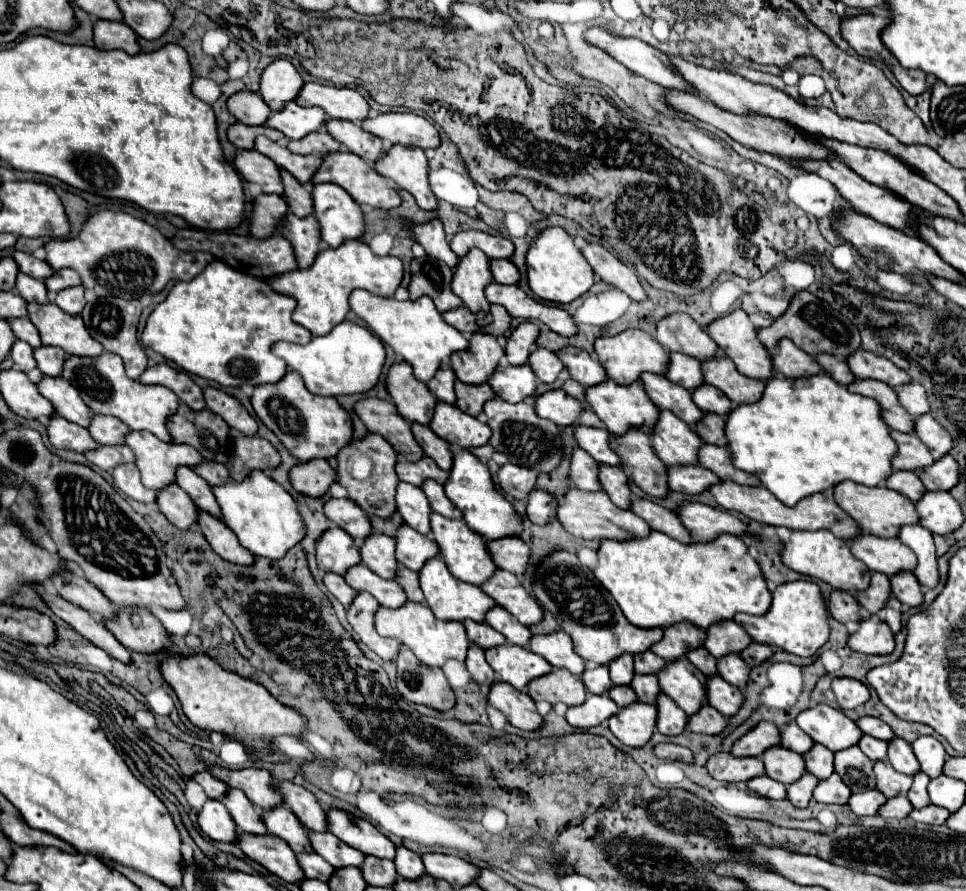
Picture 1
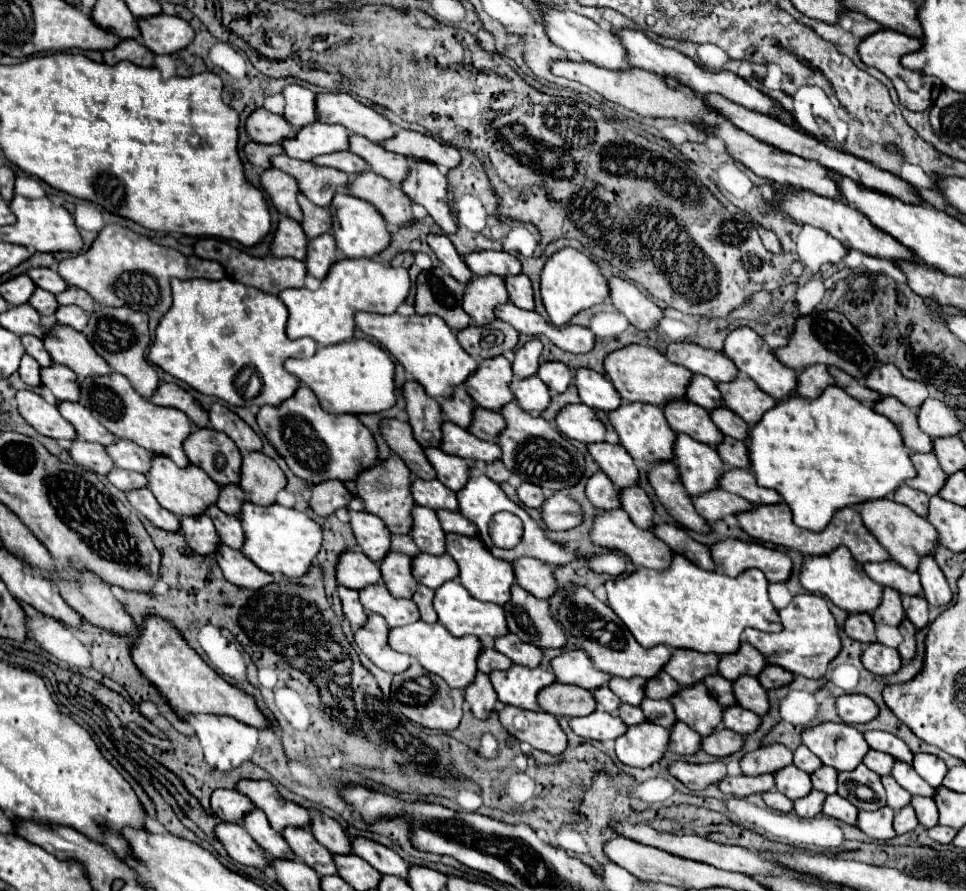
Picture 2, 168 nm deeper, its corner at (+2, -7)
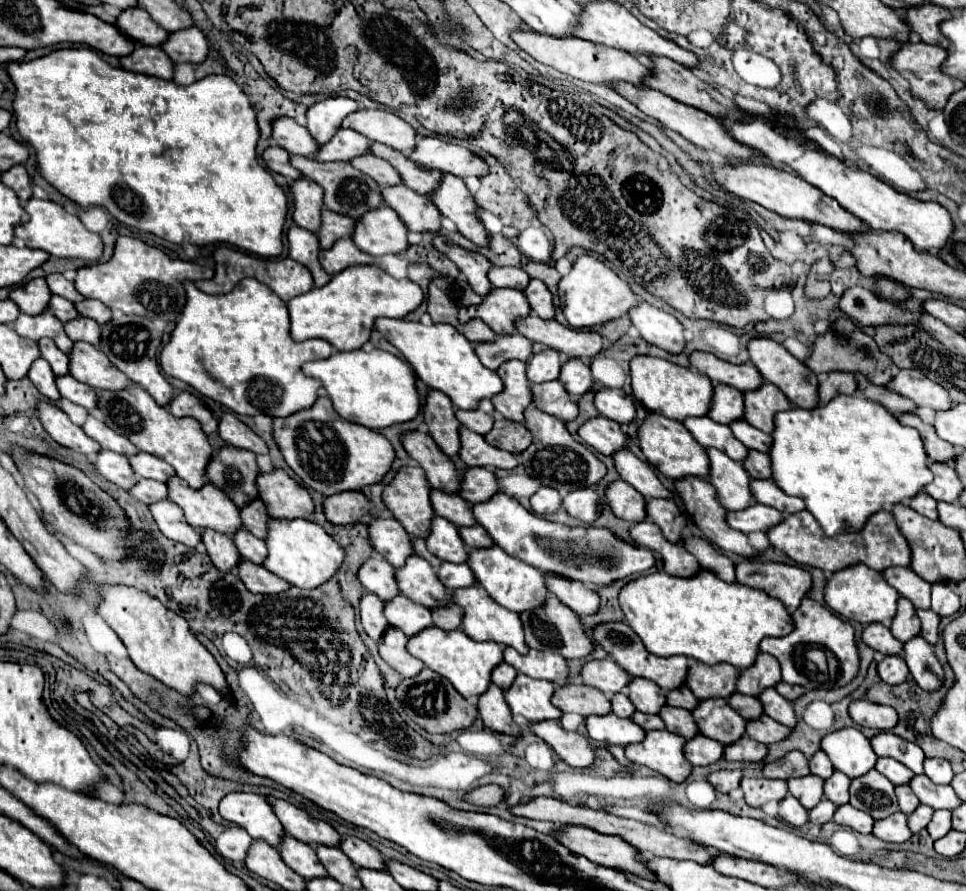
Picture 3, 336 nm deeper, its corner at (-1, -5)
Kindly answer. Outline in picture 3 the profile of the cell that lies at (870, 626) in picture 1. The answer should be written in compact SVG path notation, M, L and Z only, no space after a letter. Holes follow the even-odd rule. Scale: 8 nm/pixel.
M885 656L877 664L877 672L879 672L881 680L887 684L901 684L901 682L905 682L909 668L901 656Z

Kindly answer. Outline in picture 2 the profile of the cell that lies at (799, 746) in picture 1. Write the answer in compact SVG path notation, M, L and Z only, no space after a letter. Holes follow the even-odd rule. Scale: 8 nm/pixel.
M804 744L798 746L798 750L794 750L794 766L798 766L800 770L812 774L822 766L822 760L818 756L814 756Z

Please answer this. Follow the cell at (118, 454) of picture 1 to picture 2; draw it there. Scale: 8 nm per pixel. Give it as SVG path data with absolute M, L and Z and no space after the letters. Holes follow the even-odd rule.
M114 468L114 472L108 474L108 480L122 492L130 492L130 490L138 490L144 488L148 478L144 474L136 474L136 472L126 472L120 468Z

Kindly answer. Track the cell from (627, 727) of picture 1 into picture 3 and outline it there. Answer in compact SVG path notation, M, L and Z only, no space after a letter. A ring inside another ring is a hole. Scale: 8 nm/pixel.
M649 730L641 742L625 746L625 756L673 782L683 782L691 772L691 764L683 756L683 744L685 738L669 730Z

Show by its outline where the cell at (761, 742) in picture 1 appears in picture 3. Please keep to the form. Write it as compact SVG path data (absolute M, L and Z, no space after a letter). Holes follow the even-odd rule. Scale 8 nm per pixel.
M797 750L787 752L785 758L779 758L775 762L767 762L761 772L765 778L781 778L781 780L793 778L793 776L805 776L805 774L809 774L807 756Z

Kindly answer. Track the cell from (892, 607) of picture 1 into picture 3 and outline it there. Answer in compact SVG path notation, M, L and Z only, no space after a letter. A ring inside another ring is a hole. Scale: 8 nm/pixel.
M913 636L903 644L903 658L911 670L915 682L925 690L935 690L943 682L943 668L933 654L929 642L923 636Z

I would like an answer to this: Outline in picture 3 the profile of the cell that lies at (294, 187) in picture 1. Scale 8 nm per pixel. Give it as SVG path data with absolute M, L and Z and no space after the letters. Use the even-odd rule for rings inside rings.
M323 208L323 212L321 212L321 228L317 232L321 248L329 248L335 240L351 236L353 228L355 228L355 220L353 218Z

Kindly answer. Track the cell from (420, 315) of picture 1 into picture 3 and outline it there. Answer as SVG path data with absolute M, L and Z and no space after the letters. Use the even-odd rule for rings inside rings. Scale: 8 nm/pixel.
M377 318L375 328L405 356L405 360L413 366L417 376L429 388L445 392L457 408L471 410L481 398L491 398L493 394L503 390L503 382L497 372L485 368L473 352L473 342L469 342L461 332L453 330L453 326L449 324L441 322L425 326L421 322L409 322L403 318Z

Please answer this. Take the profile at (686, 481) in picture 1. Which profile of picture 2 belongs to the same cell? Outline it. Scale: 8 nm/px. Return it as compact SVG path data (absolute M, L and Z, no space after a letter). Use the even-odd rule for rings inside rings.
M722 488L696 496L696 498L692 498L692 502L694 502L694 508L698 510L698 514L702 518L706 518L708 522L724 520L726 516L736 516L738 512L748 512L754 508L754 504L750 504L748 500L738 498Z

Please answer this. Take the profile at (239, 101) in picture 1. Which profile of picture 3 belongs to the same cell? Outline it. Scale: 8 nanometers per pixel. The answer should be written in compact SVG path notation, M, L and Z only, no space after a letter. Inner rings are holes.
M289 116L273 118L271 132L273 132L275 144L285 148L287 152L301 154L301 156L313 156L317 152L319 144L313 140L313 136L307 132L307 128L297 124Z

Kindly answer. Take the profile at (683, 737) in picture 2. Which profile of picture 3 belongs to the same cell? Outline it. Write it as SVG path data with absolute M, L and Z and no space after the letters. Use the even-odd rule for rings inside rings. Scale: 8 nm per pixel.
M697 734L685 742L683 752L685 752L685 758L693 762L693 766L707 766L717 762L723 756L723 744L703 734Z

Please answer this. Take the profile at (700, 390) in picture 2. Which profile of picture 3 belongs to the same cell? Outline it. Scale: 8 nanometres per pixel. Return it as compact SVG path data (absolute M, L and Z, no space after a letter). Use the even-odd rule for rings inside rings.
M717 384L713 388L709 418L721 424L733 422L733 418L743 418L743 394L727 384Z

